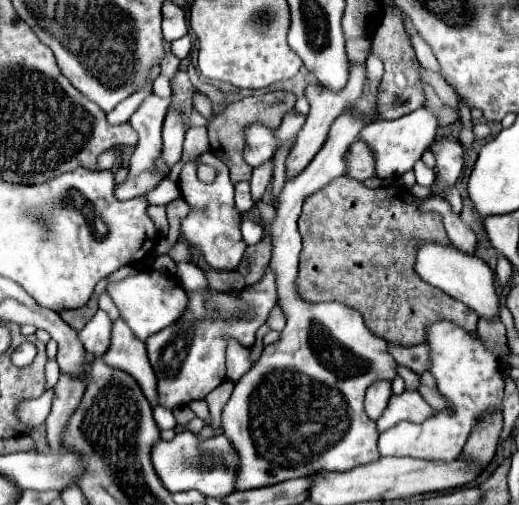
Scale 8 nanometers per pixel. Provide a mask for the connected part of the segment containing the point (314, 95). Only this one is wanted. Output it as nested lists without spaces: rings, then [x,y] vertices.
[[[351,63],[351,65],[349,65],[349,81],[347,81],[347,85],[345,85],[343,89],[331,91],[331,89],[327,89],[327,87],[321,87],[319,83],[313,83],[313,85],[307,85],[307,87],[305,87],[305,97],[307,97],[311,109],[309,109],[307,121],[305,121],[305,125],[303,125],[299,137],[297,137],[297,143],[295,143],[295,147],[291,149],[291,153],[289,153],[289,157],[287,157],[287,177],[289,177],[289,179],[295,177],[297,173],[301,173],[301,171],[309,165],[309,161],[317,155],[317,151],[325,145],[333,121],[335,121],[339,115],[343,115],[349,107],[353,107],[355,101],[363,95],[363,85],[365,85],[365,81],[367,81],[367,69],[365,69],[365,65],[363,65],[363,63]]]

